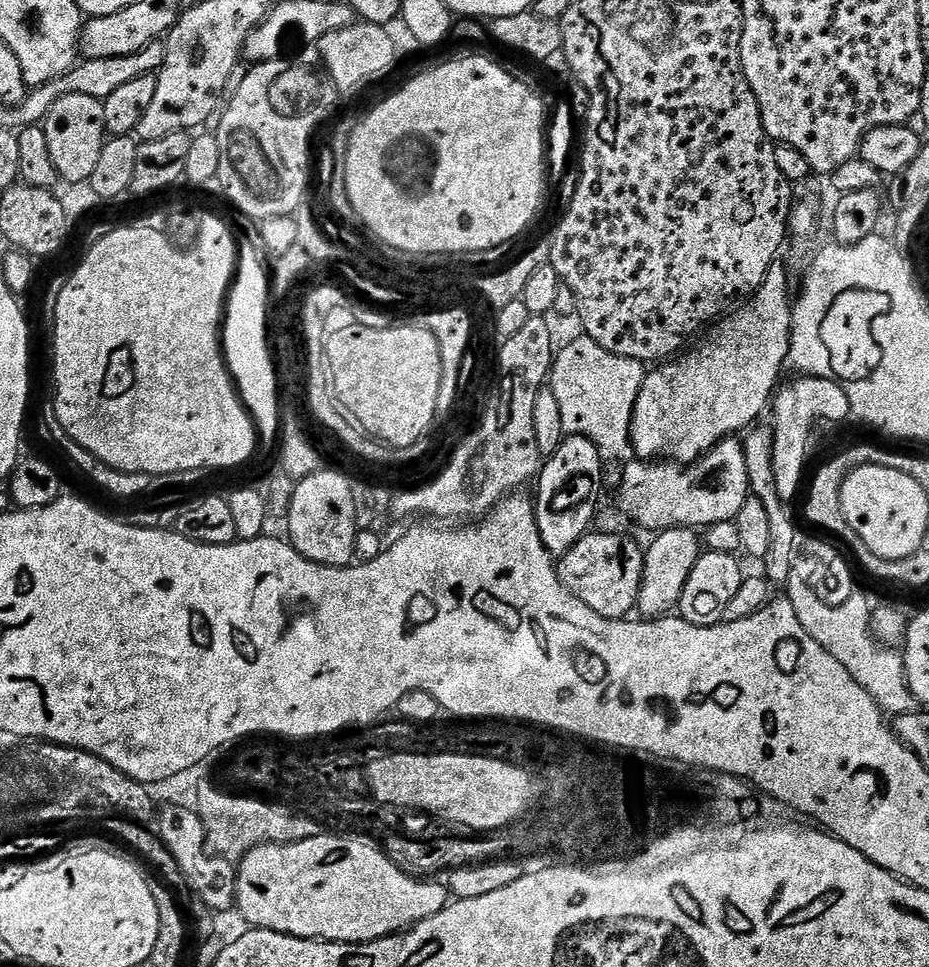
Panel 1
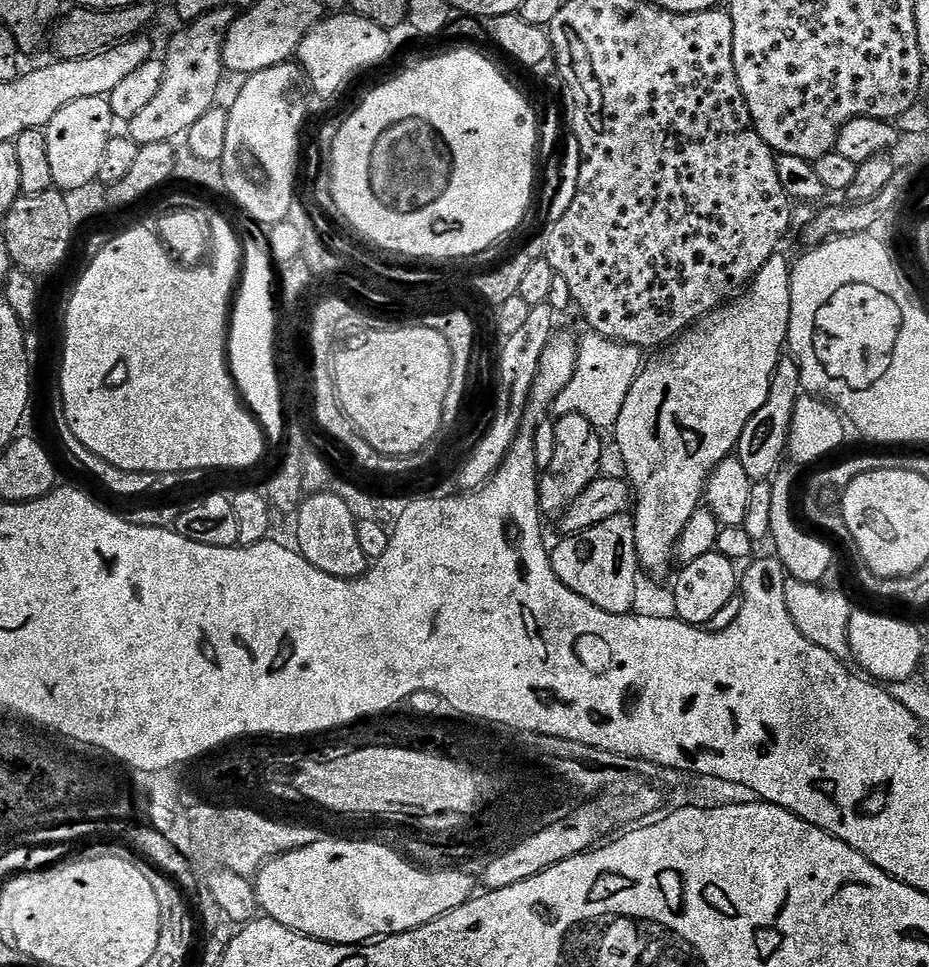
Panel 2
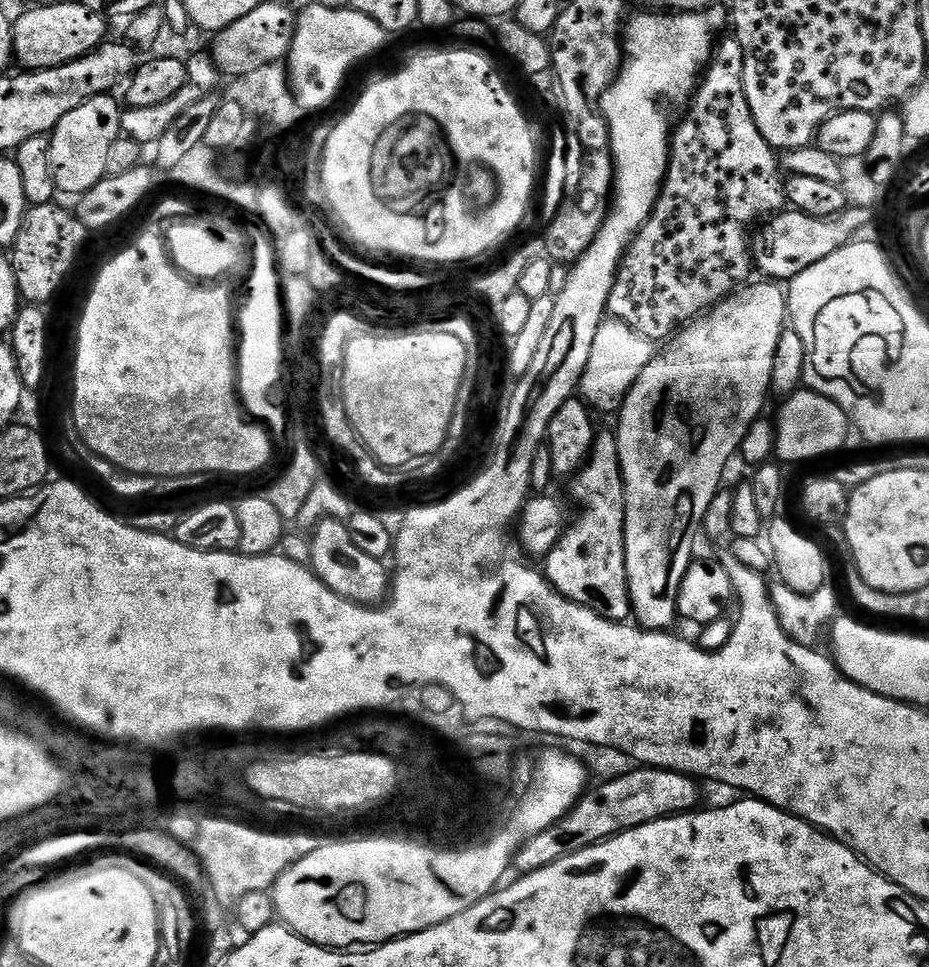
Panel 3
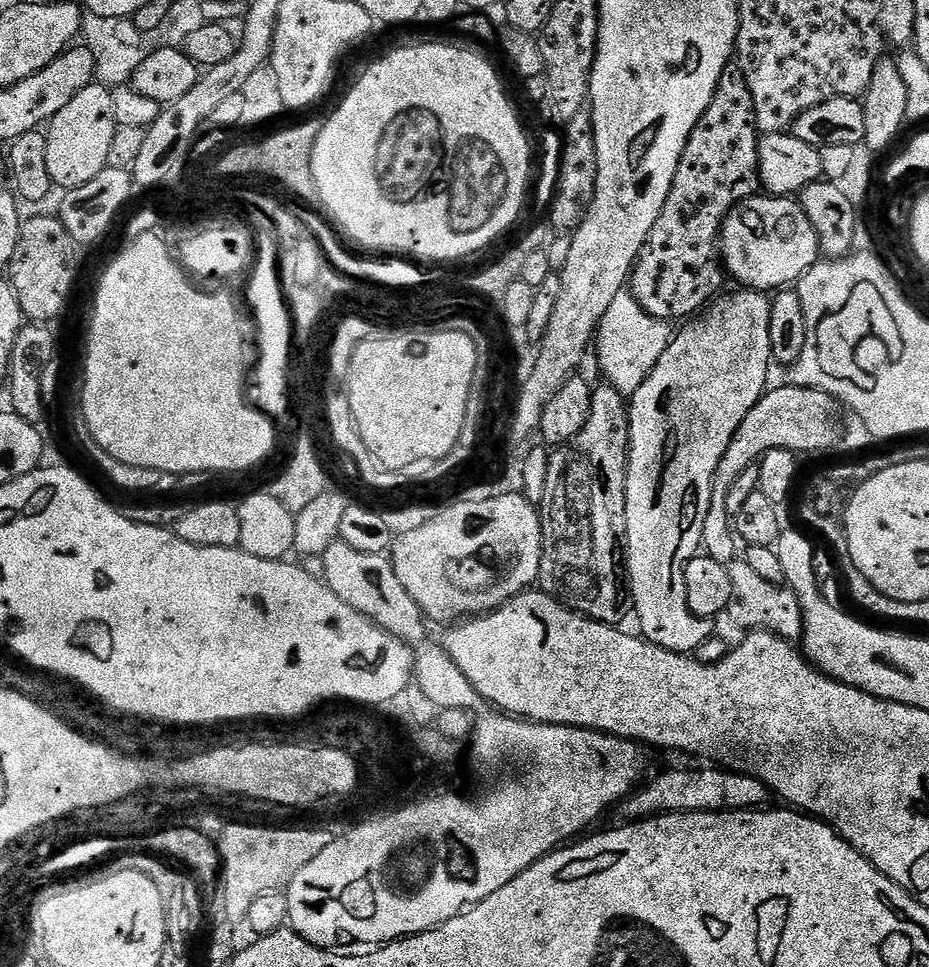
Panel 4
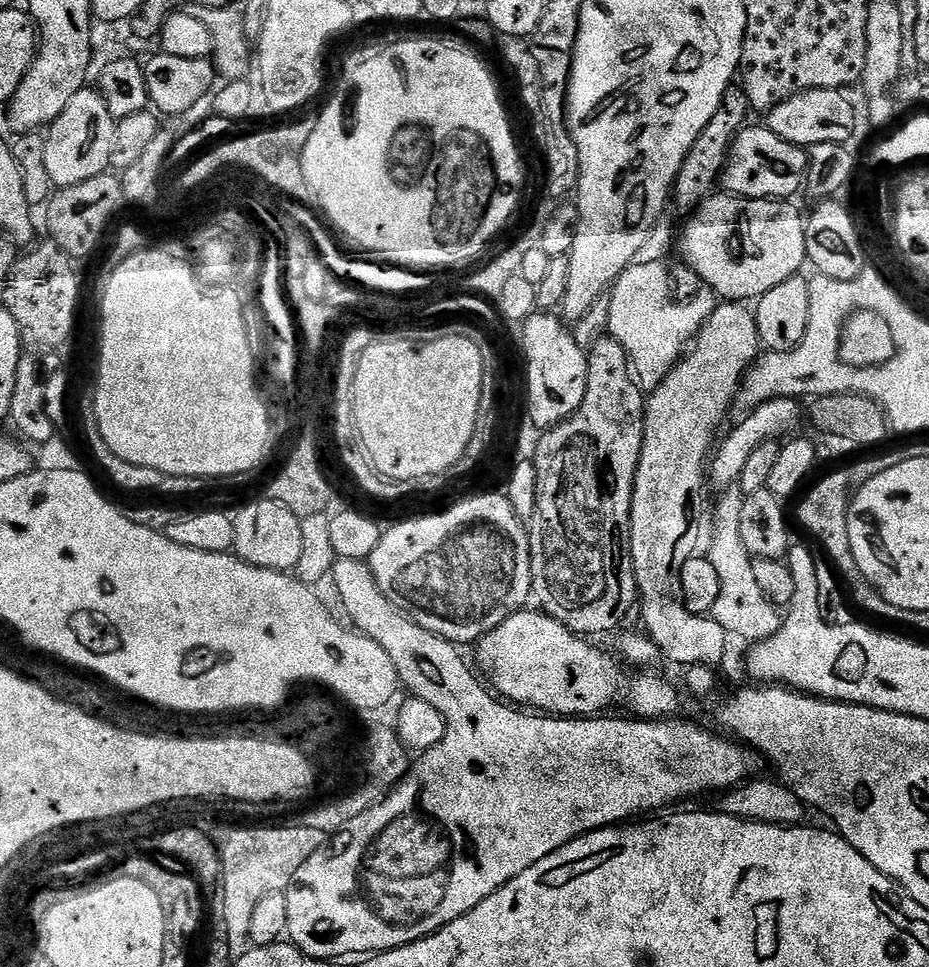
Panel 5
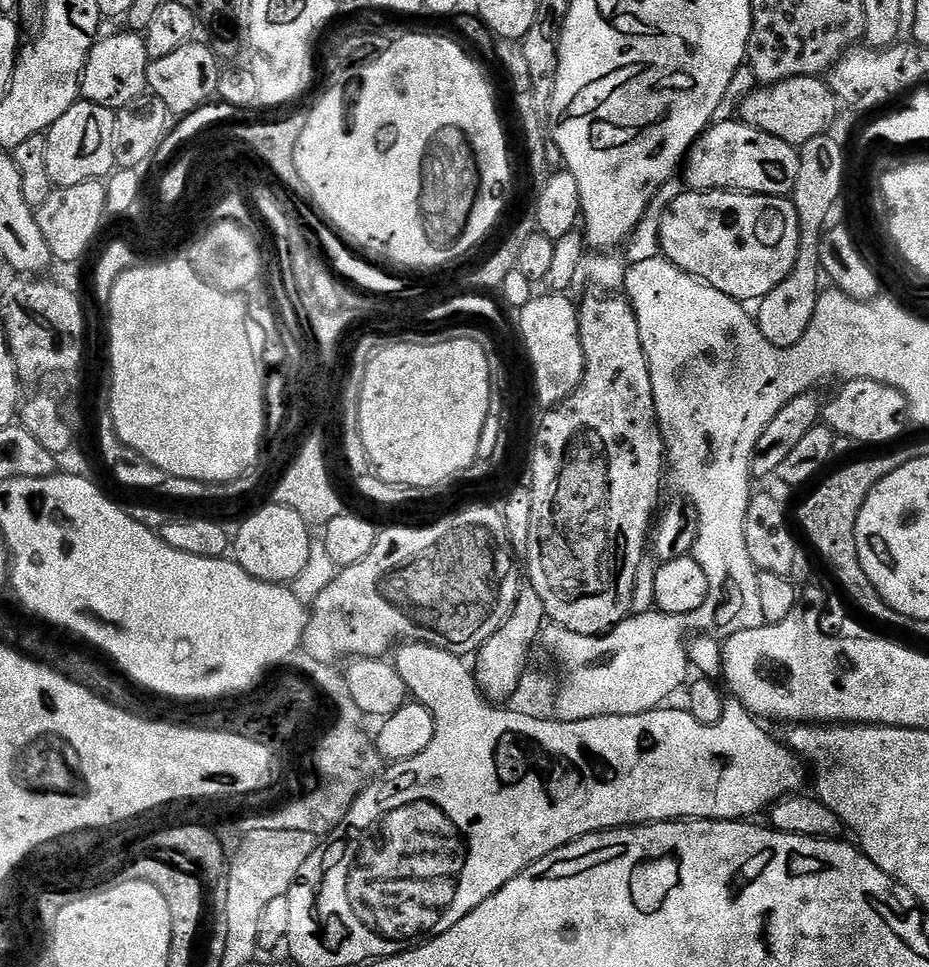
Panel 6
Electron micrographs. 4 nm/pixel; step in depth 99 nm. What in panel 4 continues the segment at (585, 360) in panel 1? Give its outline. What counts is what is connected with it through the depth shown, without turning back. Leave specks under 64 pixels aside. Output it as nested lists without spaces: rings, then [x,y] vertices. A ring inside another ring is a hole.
[[[631,291],[620,292],[618,298],[610,302],[610,310],[606,310],[594,337],[603,379],[625,394],[636,392],[638,386],[642,386],[642,382],[652,373],[654,366],[658,366],[658,358],[666,354],[673,335],[674,328],[669,321],[646,314]]]

